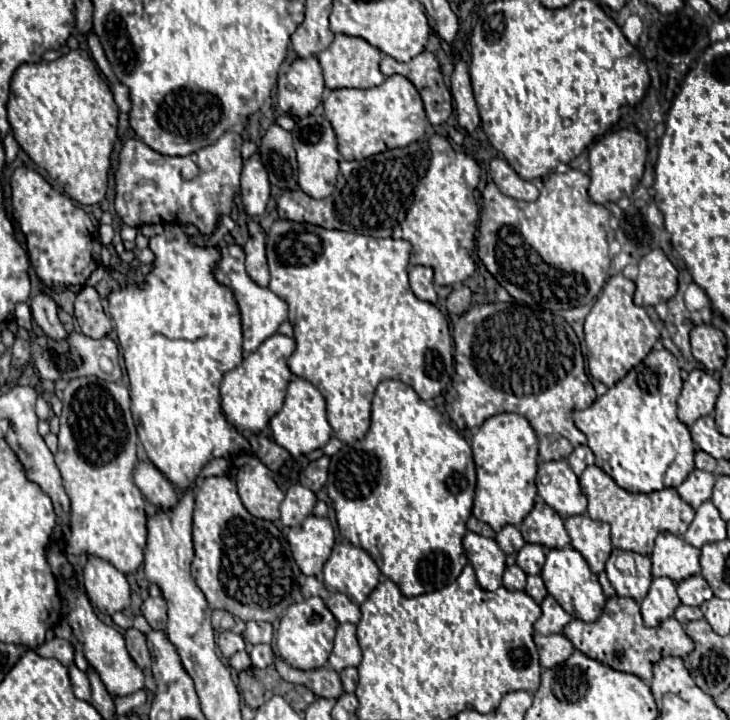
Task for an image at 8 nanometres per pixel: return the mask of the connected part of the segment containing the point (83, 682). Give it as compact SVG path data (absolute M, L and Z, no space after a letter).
M74 663L68 665L68 671L70 671L70 679L72 679L72 687L74 687L74 695L76 695L78 699L90 701L90 681L88 681L86 673L82 673Z

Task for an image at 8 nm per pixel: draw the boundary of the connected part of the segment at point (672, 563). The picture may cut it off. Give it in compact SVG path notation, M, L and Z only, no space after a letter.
M660 533L656 537L650 559L654 577L668 577L678 583L686 577L700 575L700 549L672 533Z

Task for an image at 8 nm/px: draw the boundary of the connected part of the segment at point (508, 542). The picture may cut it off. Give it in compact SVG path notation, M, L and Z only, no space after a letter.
M506 525L498 535L496 535L496 543L500 545L500 549L508 555L508 553L516 553L522 549L524 539L520 535L520 531L514 525Z

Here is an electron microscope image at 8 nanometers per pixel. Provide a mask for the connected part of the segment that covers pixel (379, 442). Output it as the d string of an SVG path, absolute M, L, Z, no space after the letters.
M386 379L376 387L376 393L374 393L372 399L372 425L370 425L366 437L362 441L350 443L350 445L342 445L342 449L336 455L330 457L328 483L326 483L328 497L332 499L332 505L334 505L334 511L336 511L336 521L338 521L340 535L346 537L352 545L362 547L364 551L368 551L368 555L376 561L382 575L392 579L406 597L416 597L416 595L422 595L422 593L442 589L450 583L454 583L454 579L462 573L464 565L468 563L468 559L464 557L464 551L462 551L462 537L466 533L466 521L472 513L474 487L476 487L476 469L474 469L474 459L472 459L472 447L466 443L466 439L458 433L456 428L450 427L442 419L442 415L436 409L428 407L416 395L416 391L410 385L406 385L402 381L396 381L396 379Z

